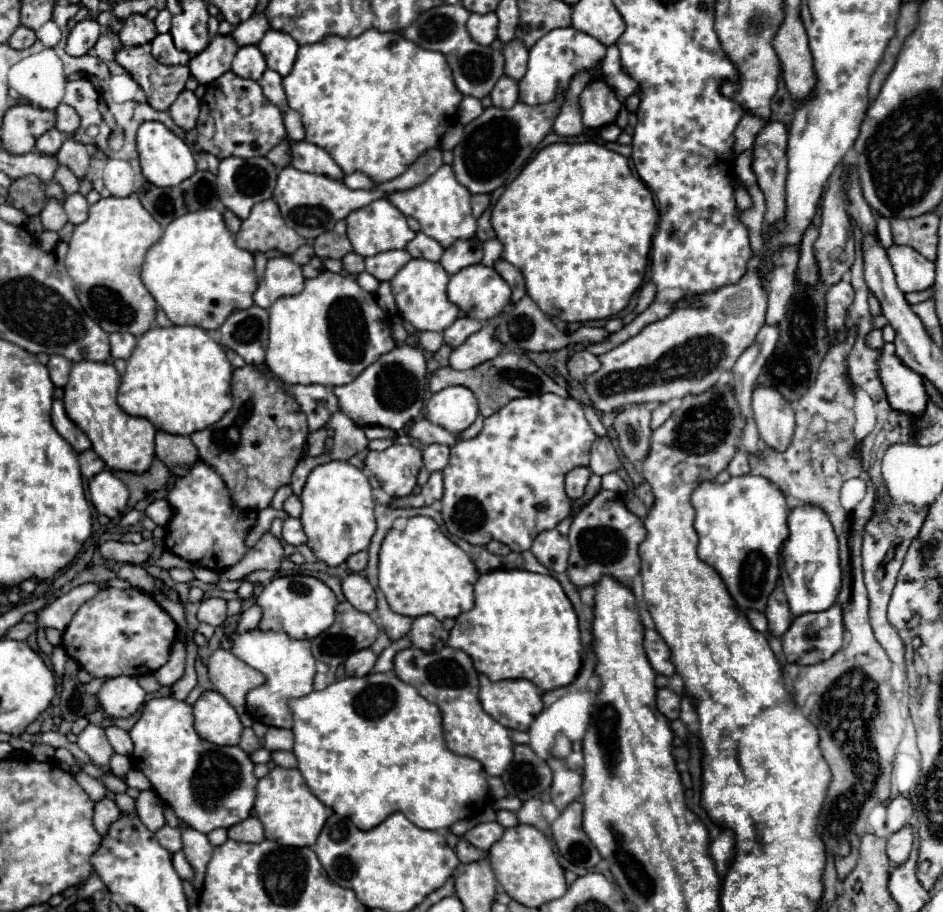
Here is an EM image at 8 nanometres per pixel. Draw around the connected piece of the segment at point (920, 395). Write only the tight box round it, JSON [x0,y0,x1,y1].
[879,344,927,414]

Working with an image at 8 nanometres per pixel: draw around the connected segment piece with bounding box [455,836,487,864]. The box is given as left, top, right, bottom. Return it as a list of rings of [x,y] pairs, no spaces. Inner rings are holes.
[[[463,836],[459,838],[459,842],[457,842],[457,846],[455,846],[455,852],[457,852],[457,856],[459,856],[459,860],[461,860],[463,864],[469,864],[469,862],[475,862],[475,860],[481,860],[483,856],[487,856],[487,854],[481,852],[479,848],[467,844],[467,840],[463,840]]]

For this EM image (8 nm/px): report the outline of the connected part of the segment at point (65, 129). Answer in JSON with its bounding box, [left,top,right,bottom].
[55,104,79,134]

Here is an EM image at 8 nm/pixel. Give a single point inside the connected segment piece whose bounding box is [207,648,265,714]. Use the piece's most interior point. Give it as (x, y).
(233, 679)

